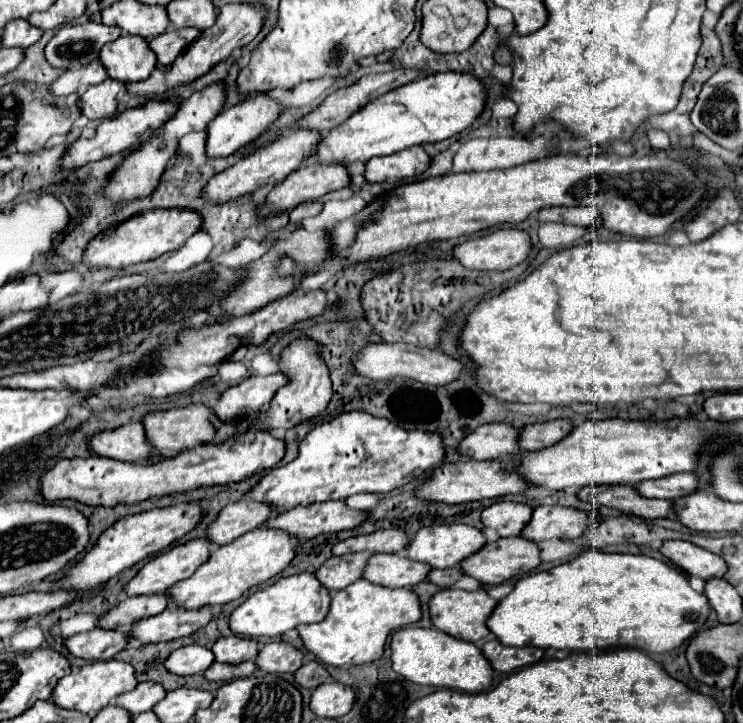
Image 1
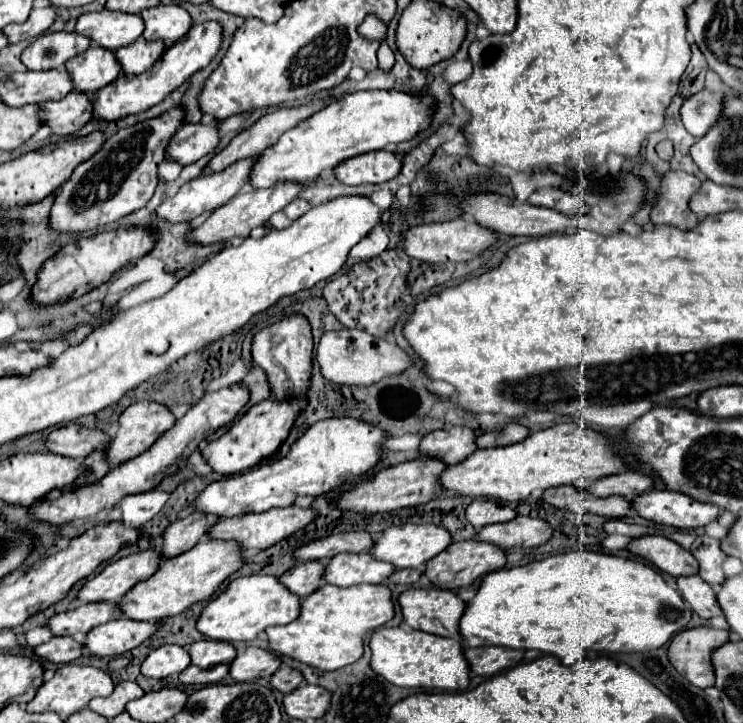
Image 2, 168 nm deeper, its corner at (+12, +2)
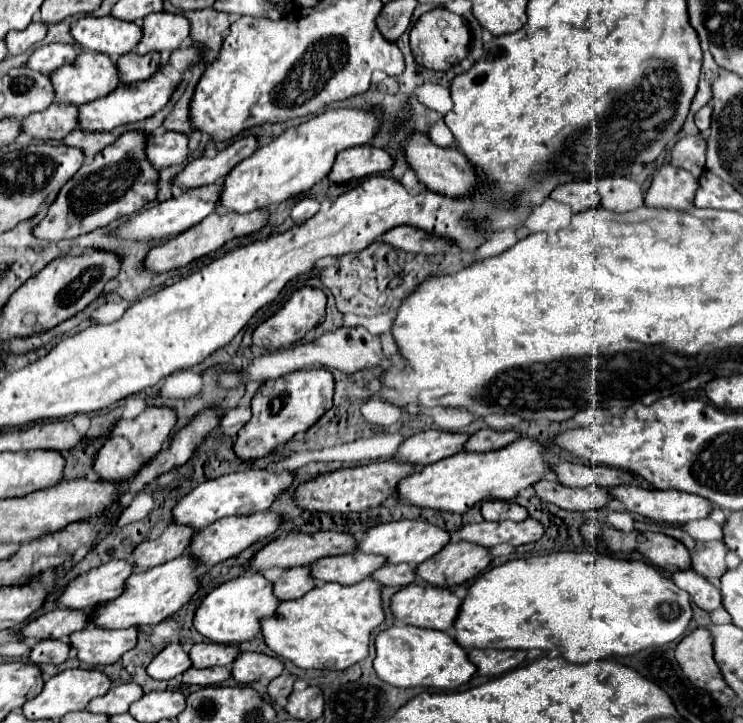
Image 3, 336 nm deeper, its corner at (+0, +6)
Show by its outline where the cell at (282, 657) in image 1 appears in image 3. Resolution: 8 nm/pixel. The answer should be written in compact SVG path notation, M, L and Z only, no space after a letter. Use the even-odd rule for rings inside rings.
M240 653L232 663L232 677L238 685L250 685L260 679L274 679L282 673L284 665L276 657L264 653Z

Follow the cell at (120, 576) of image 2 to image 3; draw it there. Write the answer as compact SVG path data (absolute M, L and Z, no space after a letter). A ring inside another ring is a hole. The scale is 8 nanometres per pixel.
M110 561L90 569L64 587L64 591L56 597L56 605L66 609L92 611L96 605L116 599L124 587L124 579L128 579L130 573L130 561Z

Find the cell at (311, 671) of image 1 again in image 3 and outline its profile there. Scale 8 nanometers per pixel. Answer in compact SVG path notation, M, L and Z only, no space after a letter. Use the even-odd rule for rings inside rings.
M280 675L276 679L272 679L266 687L266 693L272 701L278 701L278 699L284 699L292 693L292 685L294 685L296 677L294 675Z

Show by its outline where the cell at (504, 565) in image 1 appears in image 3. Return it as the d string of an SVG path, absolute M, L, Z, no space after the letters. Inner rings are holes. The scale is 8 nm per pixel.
M450 541L434 557L416 567L416 575L436 587L452 587L478 577L490 565L488 549L468 543Z

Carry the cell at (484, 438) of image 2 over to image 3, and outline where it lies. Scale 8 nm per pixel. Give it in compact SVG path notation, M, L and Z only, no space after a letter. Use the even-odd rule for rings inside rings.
M480 429L470 435L470 439L464 445L464 451L472 453L486 453L486 451L496 451L512 441L516 441L520 435L516 431L494 431L494 429Z

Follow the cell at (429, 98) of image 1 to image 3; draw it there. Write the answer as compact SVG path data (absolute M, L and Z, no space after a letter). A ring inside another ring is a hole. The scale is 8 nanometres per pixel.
M328 109L324 113L314 115L312 119L308 119L306 123L298 125L298 127L288 127L278 139L270 141L268 145L258 147L248 159L244 159L242 163L238 163L226 177L224 177L224 185L222 185L222 193L220 193L220 201L216 203L216 213L224 215L226 211L234 211L234 213L252 213L256 209L270 209L286 199L292 199L300 193L306 193L308 189L312 189L318 181L326 179L326 175L330 173L330 167L336 159L336 155L342 149L354 147L354 145L366 145L372 139L372 133L378 131L380 125L380 113L364 113L362 109Z

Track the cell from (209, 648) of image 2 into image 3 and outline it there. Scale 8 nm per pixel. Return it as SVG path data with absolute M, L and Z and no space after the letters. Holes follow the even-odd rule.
M198 643L190 649L190 659L194 669L206 669L216 665L232 665L232 661L238 657L238 649L234 645L222 645L222 643Z

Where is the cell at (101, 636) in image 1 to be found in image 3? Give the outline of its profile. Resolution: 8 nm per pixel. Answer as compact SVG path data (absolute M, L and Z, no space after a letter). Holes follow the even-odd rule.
M46 639L46 641L38 641L32 651L30 651L30 661L36 665L42 663L54 663L60 665L68 659L68 643L66 641L54 641L54 639Z

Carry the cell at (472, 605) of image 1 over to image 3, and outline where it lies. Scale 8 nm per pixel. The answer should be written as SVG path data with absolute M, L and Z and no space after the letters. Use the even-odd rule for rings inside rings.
M412 583L392 595L390 609L394 617L406 625L450 631L460 603L462 601L448 589Z

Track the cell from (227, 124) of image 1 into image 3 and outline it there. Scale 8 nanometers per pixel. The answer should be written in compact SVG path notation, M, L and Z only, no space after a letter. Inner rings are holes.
M164 131L150 135L146 141L146 157L158 169L184 163L188 159L188 153L188 135L184 133Z

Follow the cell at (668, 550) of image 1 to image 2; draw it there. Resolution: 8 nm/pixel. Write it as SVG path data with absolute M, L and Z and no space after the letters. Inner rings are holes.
M646 535L640 539L632 539L628 549L646 561L650 561L660 571L680 577L680 575L698 575L698 561L682 549L678 543L660 537L660 535Z

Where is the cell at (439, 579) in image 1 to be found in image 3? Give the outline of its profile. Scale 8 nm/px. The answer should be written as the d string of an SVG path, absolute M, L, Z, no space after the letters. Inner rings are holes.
M382 565L372 573L372 579L384 587L404 587L414 581L414 567L412 565Z

